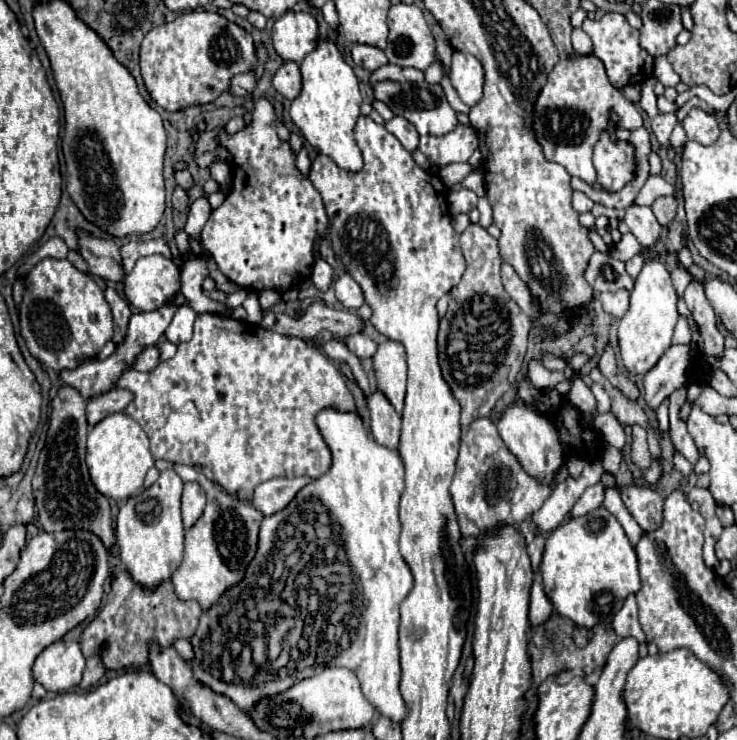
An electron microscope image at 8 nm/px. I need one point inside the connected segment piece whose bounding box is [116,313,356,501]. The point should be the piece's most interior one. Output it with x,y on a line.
241,400

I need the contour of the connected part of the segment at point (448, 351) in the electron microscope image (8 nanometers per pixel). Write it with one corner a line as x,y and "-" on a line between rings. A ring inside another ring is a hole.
468,225
468,229
460,235
460,247
466,259
466,271
462,275
462,281
458,287
450,291
452,299
448,305
448,313
440,321
440,333
438,333
438,351
440,351
440,367
442,375
448,381
454,397
462,405
462,429
466,429
474,419
488,417
496,401
502,397
502,393
508,389
510,383
516,381
520,365
526,355
528,345
528,333
532,327
532,319
506,295
500,279
500,265
502,257
498,251
498,241
480,225

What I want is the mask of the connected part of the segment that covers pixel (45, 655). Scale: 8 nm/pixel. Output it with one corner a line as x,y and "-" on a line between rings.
58,641
46,647
34,663
34,679
48,691
68,691
82,681
86,659
78,641

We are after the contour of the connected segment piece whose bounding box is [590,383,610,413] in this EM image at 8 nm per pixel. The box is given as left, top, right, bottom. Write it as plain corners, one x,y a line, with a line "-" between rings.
592,383
592,393
594,393
594,397
596,397
596,403
598,403
598,411
602,413
602,411
608,411
610,409
610,397
608,397
608,393
602,389
602,385
598,385
598,383

